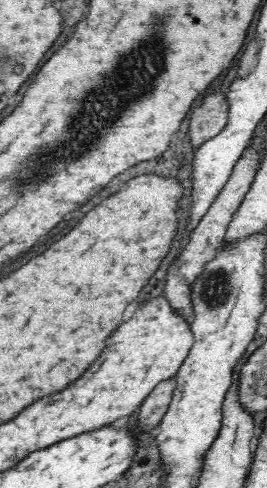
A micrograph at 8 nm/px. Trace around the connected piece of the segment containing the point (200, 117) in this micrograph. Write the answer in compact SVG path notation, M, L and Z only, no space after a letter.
M223 92L209 93L191 111L188 136L191 144L198 147L217 135L228 122L229 102Z

